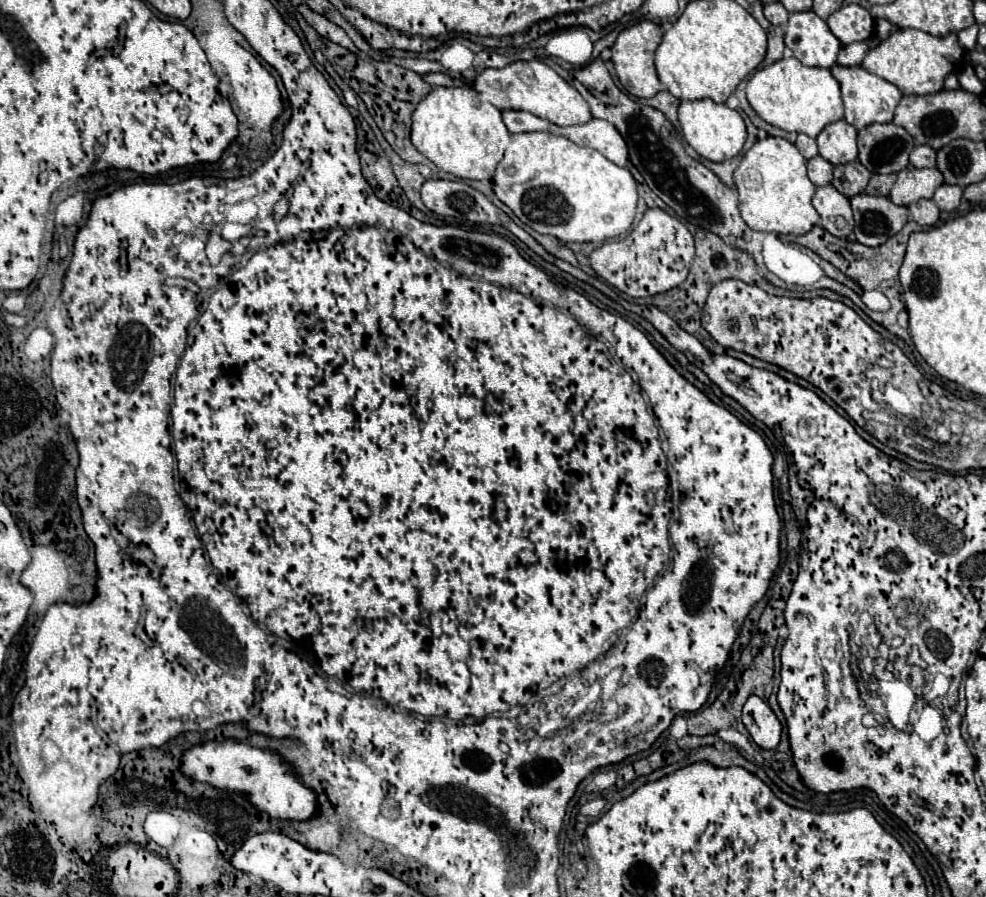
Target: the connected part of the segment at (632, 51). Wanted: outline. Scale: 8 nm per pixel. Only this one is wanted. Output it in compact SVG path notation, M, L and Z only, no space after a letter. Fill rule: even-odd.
M642 21L624 29L612 45L612 63L622 87L634 97L654 97L660 91L660 81L654 69L654 51L662 41L662 29L654 21Z

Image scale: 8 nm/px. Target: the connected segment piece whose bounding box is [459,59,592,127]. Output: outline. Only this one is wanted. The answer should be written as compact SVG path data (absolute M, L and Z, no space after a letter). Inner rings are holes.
M516 61L506 65L504 69L486 69L469 85L459 87L470 87L476 89L478 95L482 95L484 101L492 103L498 109L518 109L518 111L530 111L536 117L548 119L554 125L568 127L568 125L582 125L592 119L588 103L582 99L582 95L564 81L554 69L544 65L542 61Z

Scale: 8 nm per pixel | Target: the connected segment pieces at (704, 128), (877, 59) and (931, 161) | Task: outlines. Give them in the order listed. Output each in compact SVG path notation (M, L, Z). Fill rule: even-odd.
M712 99L682 101L678 107L678 121L682 127L684 139L690 143L690 147L694 147L694 151L700 157L716 163L736 157L742 151L747 138L746 125L740 113L728 109L726 105L718 105Z
M898 29L878 47L874 47L862 61L862 67L890 83L904 95L928 95L944 89L944 77L962 63L964 49L958 45L954 33L948 37L934 37L918 29Z
M916 145L909 155L909 163L912 167L936 167L936 151L926 145Z

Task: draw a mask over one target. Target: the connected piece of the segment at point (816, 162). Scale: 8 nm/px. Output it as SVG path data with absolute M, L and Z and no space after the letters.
M820 155L808 159L808 177L810 177L810 181L812 181L814 185L818 185L818 187L830 183L830 179L832 179L832 169L834 169L834 167L832 167L824 157L820 157Z

